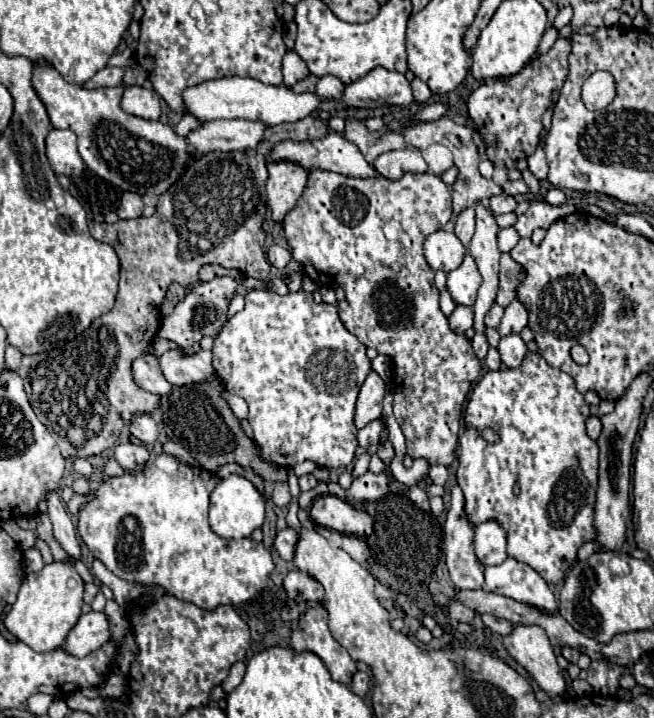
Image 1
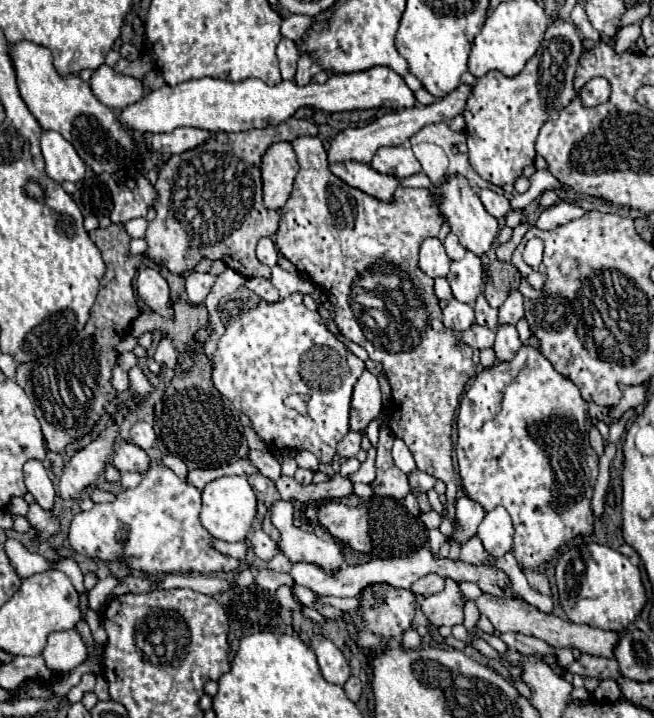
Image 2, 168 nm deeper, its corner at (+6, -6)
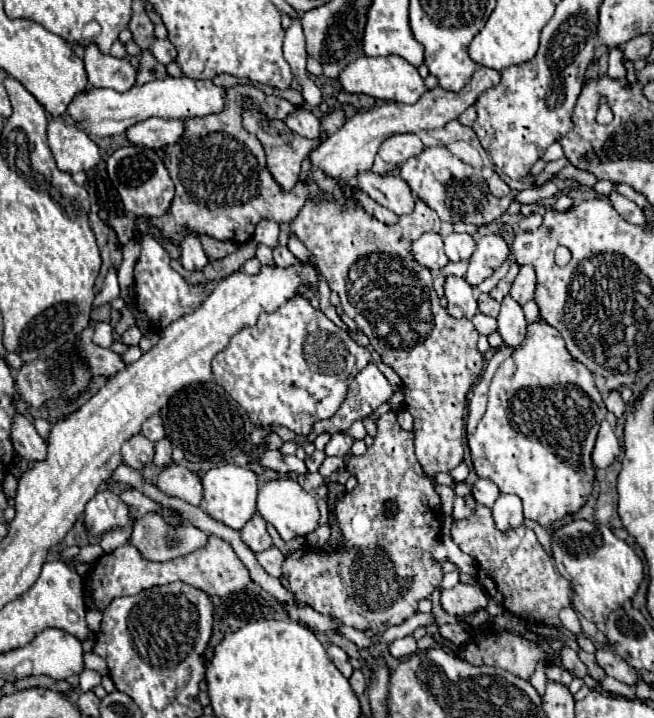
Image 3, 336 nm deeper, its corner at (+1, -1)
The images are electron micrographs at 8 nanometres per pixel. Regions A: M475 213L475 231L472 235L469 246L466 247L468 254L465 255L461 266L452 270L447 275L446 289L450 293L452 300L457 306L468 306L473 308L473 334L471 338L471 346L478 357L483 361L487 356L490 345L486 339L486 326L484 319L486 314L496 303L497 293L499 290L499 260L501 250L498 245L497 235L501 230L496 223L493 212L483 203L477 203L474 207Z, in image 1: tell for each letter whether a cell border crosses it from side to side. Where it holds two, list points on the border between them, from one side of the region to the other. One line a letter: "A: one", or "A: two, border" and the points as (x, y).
A: two, border (468, 253), (481, 277), (473, 307)

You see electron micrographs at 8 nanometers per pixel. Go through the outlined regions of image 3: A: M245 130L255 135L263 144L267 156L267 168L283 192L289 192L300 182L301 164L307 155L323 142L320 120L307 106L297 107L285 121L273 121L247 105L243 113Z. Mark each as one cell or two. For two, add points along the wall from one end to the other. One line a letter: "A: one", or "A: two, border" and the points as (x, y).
A: two, border (283, 122), (294, 132), (304, 137), (310, 139), (322, 137)

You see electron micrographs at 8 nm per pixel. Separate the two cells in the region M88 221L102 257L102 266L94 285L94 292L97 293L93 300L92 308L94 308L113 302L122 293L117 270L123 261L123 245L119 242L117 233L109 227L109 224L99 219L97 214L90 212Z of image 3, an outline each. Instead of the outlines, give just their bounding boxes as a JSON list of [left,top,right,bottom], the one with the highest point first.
[[88,212,123,293],[92,270,122,308]]

